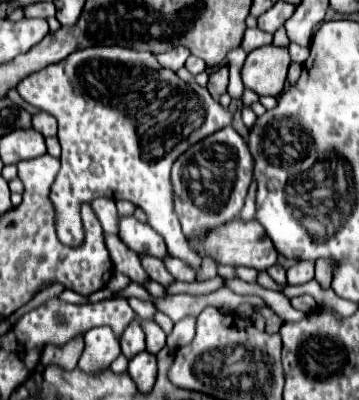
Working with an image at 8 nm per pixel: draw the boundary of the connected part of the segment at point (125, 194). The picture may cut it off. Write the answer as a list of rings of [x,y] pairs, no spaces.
[[[90,46],[90,48],[84,48],[84,50],[76,50],[64,58],[60,64],[54,66],[56,70],[40,70],[36,74],[30,74],[26,76],[20,84],[18,84],[18,94],[22,96],[22,100],[26,100],[28,104],[36,106],[36,108],[42,108],[46,110],[48,114],[52,114],[56,120],[58,120],[58,140],[60,140],[60,146],[62,146],[62,156],[60,156],[60,162],[62,162],[62,168],[58,172],[58,178],[52,186],[52,202],[56,206],[56,212],[58,212],[58,236],[64,244],[80,244],[82,242],[82,224],[80,224],[80,216],[78,216],[78,208],[82,202],[88,202],[88,200],[94,200],[94,198],[122,198],[122,200],[130,200],[132,204],[140,206],[146,216],[148,216],[148,224],[164,238],[166,246],[168,246],[168,252],[180,260],[184,260],[188,266],[192,266],[196,272],[200,270],[200,264],[202,264],[202,258],[200,254],[194,250],[194,246],[184,238],[182,234],[182,228],[180,228],[180,220],[178,220],[178,214],[174,210],[174,190],[172,190],[172,180],[170,180],[170,170],[172,170],[172,164],[176,162],[176,158],[180,154],[184,154],[190,146],[194,146],[196,142],[204,140],[206,136],[214,134],[216,130],[228,126],[232,122],[232,114],[228,110],[224,110],[212,96],[206,88],[202,86],[186,86],[182,80],[178,86],[172,84],[172,78],[164,72],[164,68],[158,64],[156,56],[150,54],[150,52],[136,52],[136,50],[130,50],[130,48],[120,48],[120,46]]]

